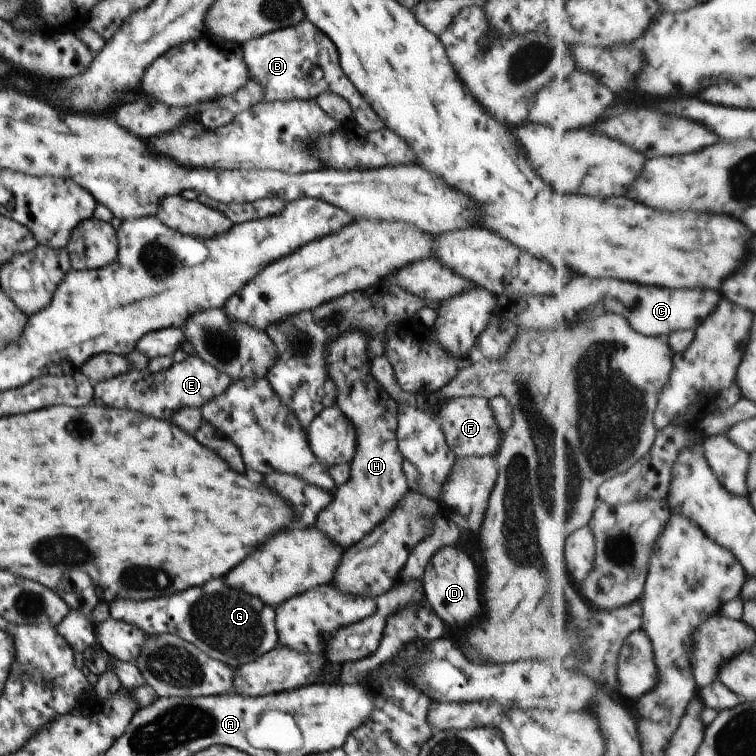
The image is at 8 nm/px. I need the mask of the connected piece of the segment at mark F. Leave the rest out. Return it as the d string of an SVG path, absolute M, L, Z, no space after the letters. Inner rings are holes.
M452 397L450 400L444 399L437 404L437 412L432 412L432 415L437 415L442 421L441 430L443 431L448 447L453 451L456 458L462 459L465 457L493 457L497 454L501 444L502 432L497 428L495 419L489 406L489 400L483 397Z

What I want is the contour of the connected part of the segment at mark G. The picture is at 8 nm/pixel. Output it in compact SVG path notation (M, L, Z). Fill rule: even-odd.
M210 580L206 586L142 602L119 597L109 604L109 614L112 619L130 624L148 636L159 633L177 635L232 670L261 658L279 645L274 608L244 592L230 590L222 580Z

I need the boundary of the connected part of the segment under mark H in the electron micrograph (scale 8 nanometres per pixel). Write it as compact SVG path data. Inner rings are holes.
M356 330L331 340L327 364L339 393L335 405L355 427L357 448L349 464L351 476L348 482L336 488L332 502L318 514L316 528L334 544L340 544L340 548L348 548L348 542L360 542L390 516L390 510L408 492L408 482L396 439L399 404L370 375L371 360L367 356L365 335Z

